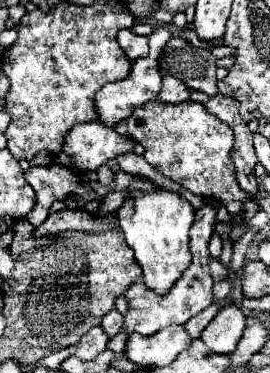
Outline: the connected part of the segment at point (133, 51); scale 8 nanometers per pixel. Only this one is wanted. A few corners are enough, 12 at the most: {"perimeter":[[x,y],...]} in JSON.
{"perimeter":[[121,30],[121,48],[133,62],[149,54],[147,38]]}

